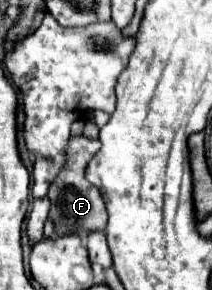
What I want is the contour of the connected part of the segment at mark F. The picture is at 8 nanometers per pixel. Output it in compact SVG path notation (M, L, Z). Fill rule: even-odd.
M70 137L68 161L48 191L48 197L52 201L50 219L56 225L56 235L66 235L66 233L86 235L90 231L100 231L106 227L108 213L104 207L104 199L100 191L92 183L88 183L88 179L84 177L86 165L90 163L90 159L96 155L98 149L100 149L100 141L92 141L86 137Z

